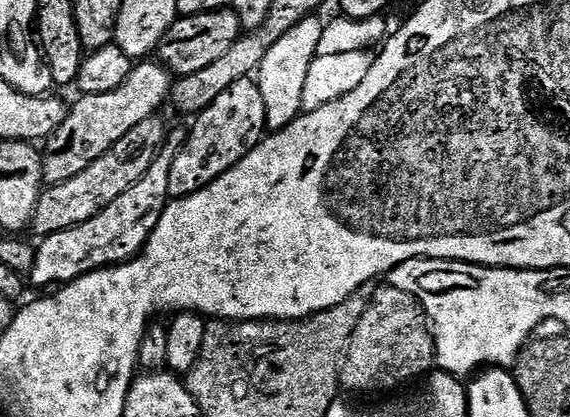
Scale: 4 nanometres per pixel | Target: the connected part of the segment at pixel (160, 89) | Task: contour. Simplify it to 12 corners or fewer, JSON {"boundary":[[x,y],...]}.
{"boundary":[[165,64],[79,95],[45,141],[42,178],[63,184],[172,96]]}

